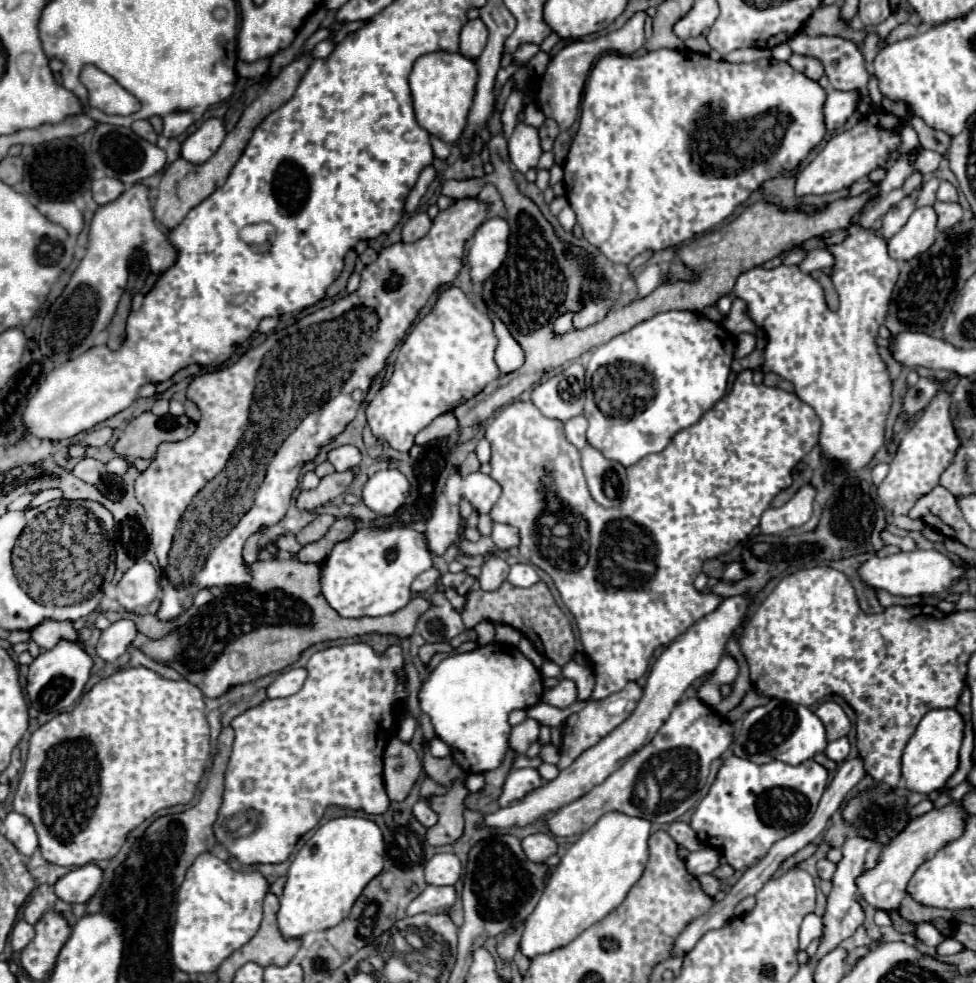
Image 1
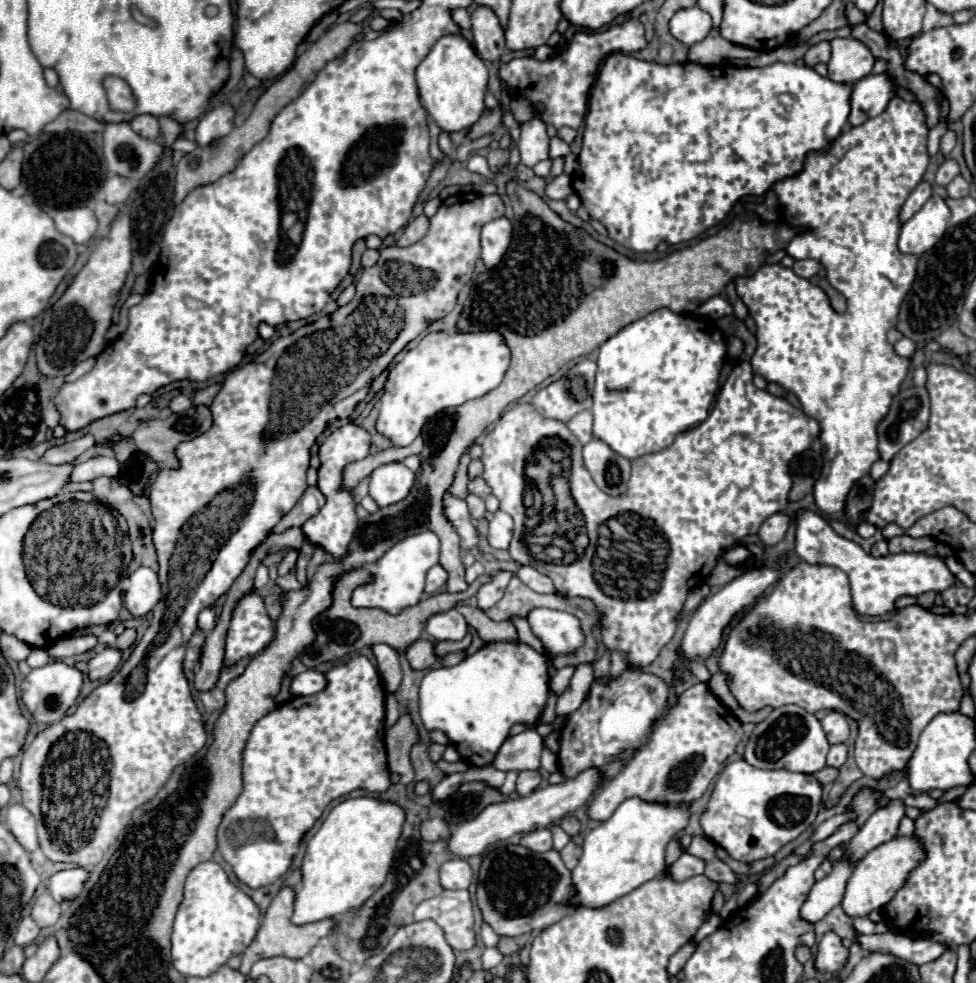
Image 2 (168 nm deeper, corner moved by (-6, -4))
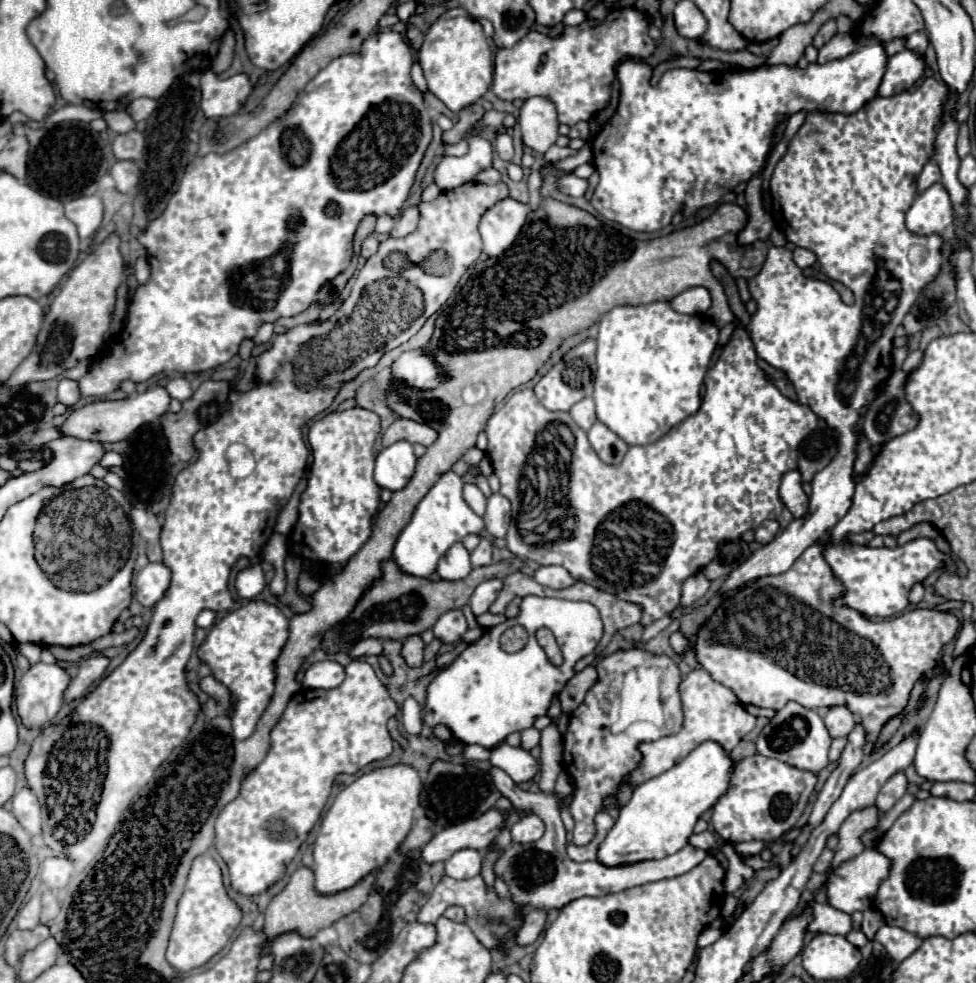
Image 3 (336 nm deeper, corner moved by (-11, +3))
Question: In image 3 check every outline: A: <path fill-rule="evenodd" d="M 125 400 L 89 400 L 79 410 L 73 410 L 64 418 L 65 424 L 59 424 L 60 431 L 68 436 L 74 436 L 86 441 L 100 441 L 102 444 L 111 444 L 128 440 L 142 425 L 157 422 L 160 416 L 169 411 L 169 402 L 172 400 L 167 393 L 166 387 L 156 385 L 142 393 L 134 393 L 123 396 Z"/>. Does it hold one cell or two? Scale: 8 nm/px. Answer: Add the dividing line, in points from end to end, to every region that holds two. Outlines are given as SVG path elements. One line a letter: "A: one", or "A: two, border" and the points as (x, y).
A: one

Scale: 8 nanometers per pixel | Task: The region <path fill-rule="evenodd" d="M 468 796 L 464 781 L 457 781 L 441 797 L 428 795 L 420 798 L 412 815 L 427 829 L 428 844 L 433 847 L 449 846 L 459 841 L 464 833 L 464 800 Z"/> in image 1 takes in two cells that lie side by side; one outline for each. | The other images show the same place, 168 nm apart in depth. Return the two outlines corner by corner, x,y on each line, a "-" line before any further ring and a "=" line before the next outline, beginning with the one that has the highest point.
457,781
441,797
428,795
429,807
438,814
438,823
427,830
428,844
433,847
449,846
459,841
464,833
464,800
468,796
464,781
=
428,797
420,798
411,812
414,818
427,830
438,823
438,814
429,807

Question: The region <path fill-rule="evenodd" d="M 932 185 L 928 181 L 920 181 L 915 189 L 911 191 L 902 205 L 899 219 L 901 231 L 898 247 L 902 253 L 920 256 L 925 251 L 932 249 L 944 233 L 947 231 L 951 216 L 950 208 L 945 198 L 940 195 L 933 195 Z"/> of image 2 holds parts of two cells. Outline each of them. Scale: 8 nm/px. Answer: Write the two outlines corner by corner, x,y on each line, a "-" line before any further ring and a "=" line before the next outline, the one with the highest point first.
920,181
916,184
915,189
909,193
908,198
902,205
899,216
901,224
904,224
921,209
924,203
933,195
932,192
932,185
928,181
=
931,195
914,216
901,224
898,241
900,251
920,256
932,249
950,226
950,216
945,198

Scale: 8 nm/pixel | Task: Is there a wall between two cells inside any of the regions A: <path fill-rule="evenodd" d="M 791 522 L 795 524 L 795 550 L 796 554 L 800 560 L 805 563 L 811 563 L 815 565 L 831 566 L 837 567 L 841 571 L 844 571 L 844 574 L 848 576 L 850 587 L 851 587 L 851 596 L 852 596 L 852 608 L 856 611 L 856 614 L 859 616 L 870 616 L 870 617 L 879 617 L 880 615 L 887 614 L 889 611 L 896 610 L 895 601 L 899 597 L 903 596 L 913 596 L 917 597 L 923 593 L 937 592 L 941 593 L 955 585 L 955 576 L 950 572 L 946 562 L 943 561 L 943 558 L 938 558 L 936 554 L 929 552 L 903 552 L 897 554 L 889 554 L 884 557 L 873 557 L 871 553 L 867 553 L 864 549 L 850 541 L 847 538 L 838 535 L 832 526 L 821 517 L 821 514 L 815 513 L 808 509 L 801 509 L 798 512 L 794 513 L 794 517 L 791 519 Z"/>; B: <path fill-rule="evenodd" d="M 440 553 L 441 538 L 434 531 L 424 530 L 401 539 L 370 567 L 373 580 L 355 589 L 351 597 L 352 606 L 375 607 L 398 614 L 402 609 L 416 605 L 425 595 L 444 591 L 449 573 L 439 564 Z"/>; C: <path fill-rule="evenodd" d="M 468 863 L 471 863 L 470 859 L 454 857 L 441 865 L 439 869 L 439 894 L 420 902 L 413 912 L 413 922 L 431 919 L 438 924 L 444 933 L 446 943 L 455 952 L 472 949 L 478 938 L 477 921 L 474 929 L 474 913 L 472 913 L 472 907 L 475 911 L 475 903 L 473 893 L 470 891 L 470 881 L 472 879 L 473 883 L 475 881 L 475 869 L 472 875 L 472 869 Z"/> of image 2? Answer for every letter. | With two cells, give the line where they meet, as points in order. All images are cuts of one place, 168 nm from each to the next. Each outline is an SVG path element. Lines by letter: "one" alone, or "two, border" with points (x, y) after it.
A: one
B: two, border (438, 564), (436, 563), (426, 573), (424, 581), (425, 594)
C: two, border (440, 889), (455, 889), (469, 889)

